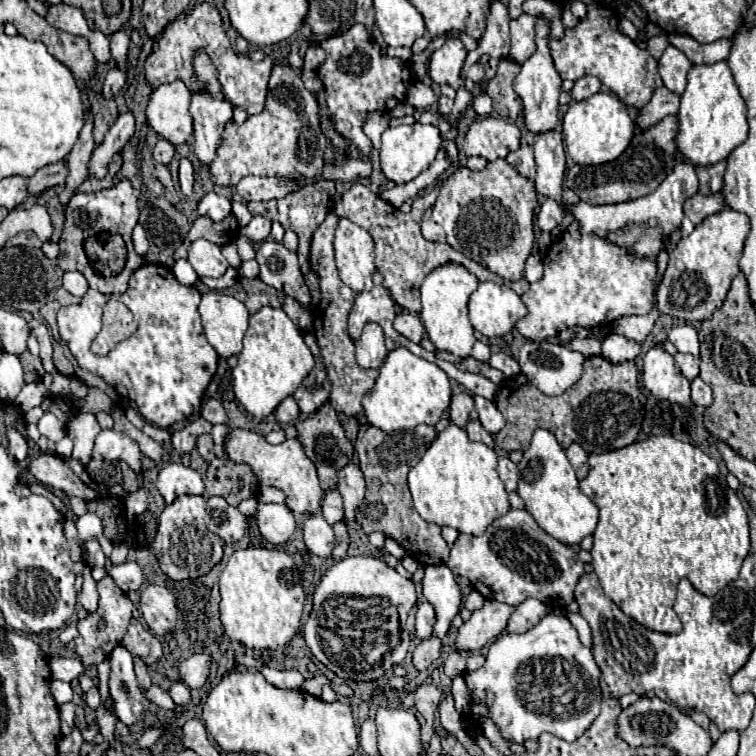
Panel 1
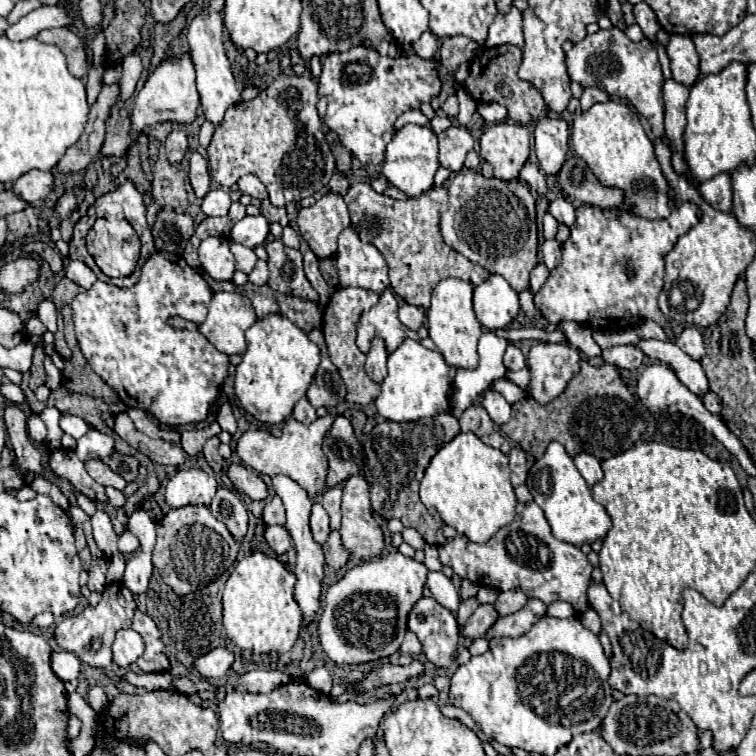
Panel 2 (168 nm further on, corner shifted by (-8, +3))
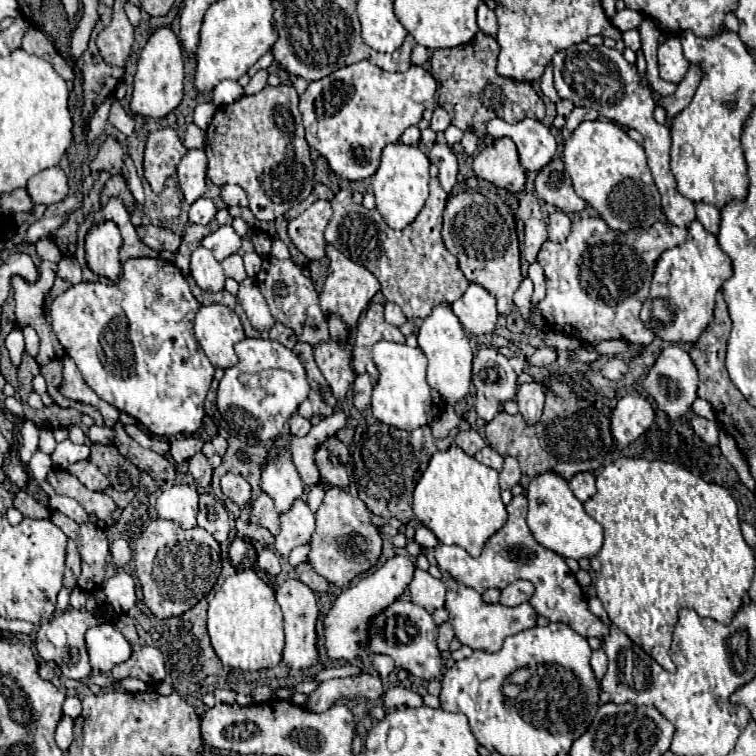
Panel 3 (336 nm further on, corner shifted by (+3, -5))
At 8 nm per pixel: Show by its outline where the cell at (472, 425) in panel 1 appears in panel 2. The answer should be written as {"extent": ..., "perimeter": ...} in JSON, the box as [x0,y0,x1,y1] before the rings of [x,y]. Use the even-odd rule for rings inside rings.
{"extent":[484,431,510,453],"perimeter":[[[494,431],[494,433],[488,435],[488,437],[484,437],[484,443],[490,445],[490,447],[500,449],[502,453],[508,453],[508,451],[510,451],[510,441],[508,441],[504,435],[500,435],[498,431]]]}

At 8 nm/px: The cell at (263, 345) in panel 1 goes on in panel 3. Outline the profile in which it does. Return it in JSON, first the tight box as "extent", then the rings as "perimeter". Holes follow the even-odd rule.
{"extent":[217,337,307,441],"perimeter":[[[245,337],[235,345],[235,353],[239,363],[225,371],[217,389],[217,407],[233,431],[271,441],[285,429],[299,403],[307,399],[305,367],[291,349],[263,337]]]}

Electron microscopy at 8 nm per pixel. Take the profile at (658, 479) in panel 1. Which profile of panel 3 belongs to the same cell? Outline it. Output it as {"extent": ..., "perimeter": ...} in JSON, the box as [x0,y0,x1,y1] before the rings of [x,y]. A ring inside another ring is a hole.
{"extent":[583,457,755,673],"perimeter":[[[621,457],[597,475],[597,493],[583,505],[585,511],[605,529],[603,547],[591,557],[589,569],[597,597],[609,619],[665,671],[673,673],[675,663],[669,657],[669,645],[677,623],[677,611],[687,607],[695,609],[701,617],[729,623],[751,585],[755,555],[741,535],[737,503],[721,485],[709,483],[679,465],[649,461],[645,457]]]}

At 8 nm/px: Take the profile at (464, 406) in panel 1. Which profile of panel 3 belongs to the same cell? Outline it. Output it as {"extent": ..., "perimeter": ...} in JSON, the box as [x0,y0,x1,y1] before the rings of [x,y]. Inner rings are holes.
{"extent":[455,429,485,455],"perimeter":[[[467,429],[467,431],[459,431],[455,437],[455,443],[467,453],[467,455],[475,455],[481,447],[485,447],[485,439],[475,431],[475,429]]]}

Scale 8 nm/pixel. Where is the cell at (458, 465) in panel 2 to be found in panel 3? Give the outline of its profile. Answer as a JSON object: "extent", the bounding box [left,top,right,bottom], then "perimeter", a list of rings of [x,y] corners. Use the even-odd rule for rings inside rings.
{"extent":[413,445,507,557],"perimeter":[[[451,445],[431,457],[429,467],[413,493],[413,513],[445,545],[459,545],[471,557],[479,557],[483,543],[507,521],[507,509],[501,501],[497,471]]]}

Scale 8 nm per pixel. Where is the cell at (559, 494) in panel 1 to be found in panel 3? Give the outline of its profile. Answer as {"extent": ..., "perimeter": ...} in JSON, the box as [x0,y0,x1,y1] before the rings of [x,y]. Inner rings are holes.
{"extent":[525,471,603,557],"perimeter":[[[545,471],[531,479],[525,497],[529,501],[527,525],[533,537],[547,549],[555,551],[561,557],[593,557],[603,545],[603,527],[585,513],[583,503],[573,495],[567,481],[553,471]]]}

